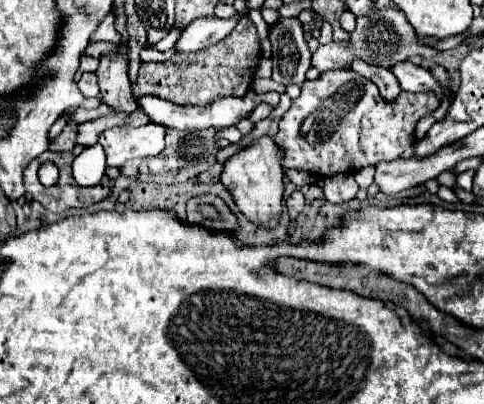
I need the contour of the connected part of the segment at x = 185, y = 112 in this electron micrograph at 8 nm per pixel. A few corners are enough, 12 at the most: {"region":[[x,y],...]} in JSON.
{"region":[[248,92],[206,106],[178,106],[142,96],[152,122],[176,130],[236,126],[261,102],[280,95]]}

